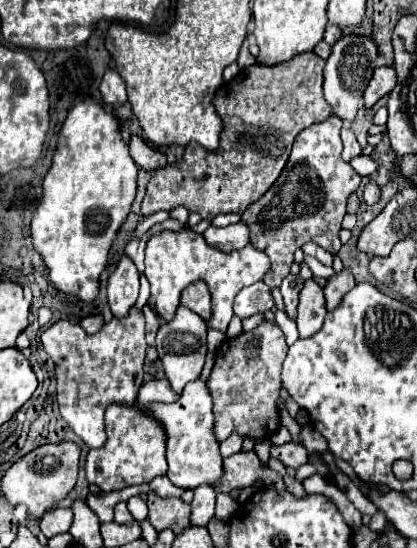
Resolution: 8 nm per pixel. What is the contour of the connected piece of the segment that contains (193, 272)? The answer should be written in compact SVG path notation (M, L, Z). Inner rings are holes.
M183 229L183 231L161 231L149 237L145 247L145 275L151 283L151 297L155 299L157 315L163 321L171 321L175 309L179 307L181 291L197 279L203 279L213 297L213 317L207 321L211 329L227 331L227 325L233 317L233 299L235 295L255 281L263 279L269 269L269 259L265 253L257 251L251 243L239 251L223 253L203 239L203 235Z

